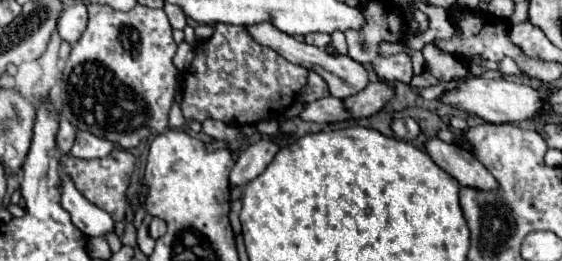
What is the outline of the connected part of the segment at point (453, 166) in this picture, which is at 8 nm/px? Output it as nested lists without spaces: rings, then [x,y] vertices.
[[[430,137],[424,143],[426,153],[436,161],[438,167],[448,171],[460,185],[478,187],[478,189],[494,189],[496,179],[482,167],[478,159],[474,159],[468,151],[458,145],[444,143],[438,137]]]

